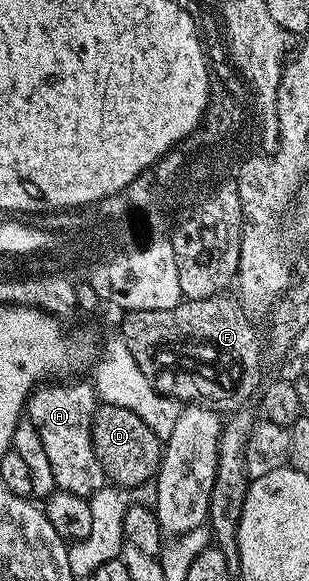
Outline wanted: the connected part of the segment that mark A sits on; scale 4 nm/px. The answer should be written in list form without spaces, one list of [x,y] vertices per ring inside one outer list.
[[[47,381],[36,387],[27,401],[25,415],[36,426],[41,442],[45,445],[56,488],[90,500],[91,496],[102,491],[105,486],[105,476],[101,461],[97,461],[91,432],[91,419],[97,406],[97,396],[90,382],[63,382],[67,381]]]

